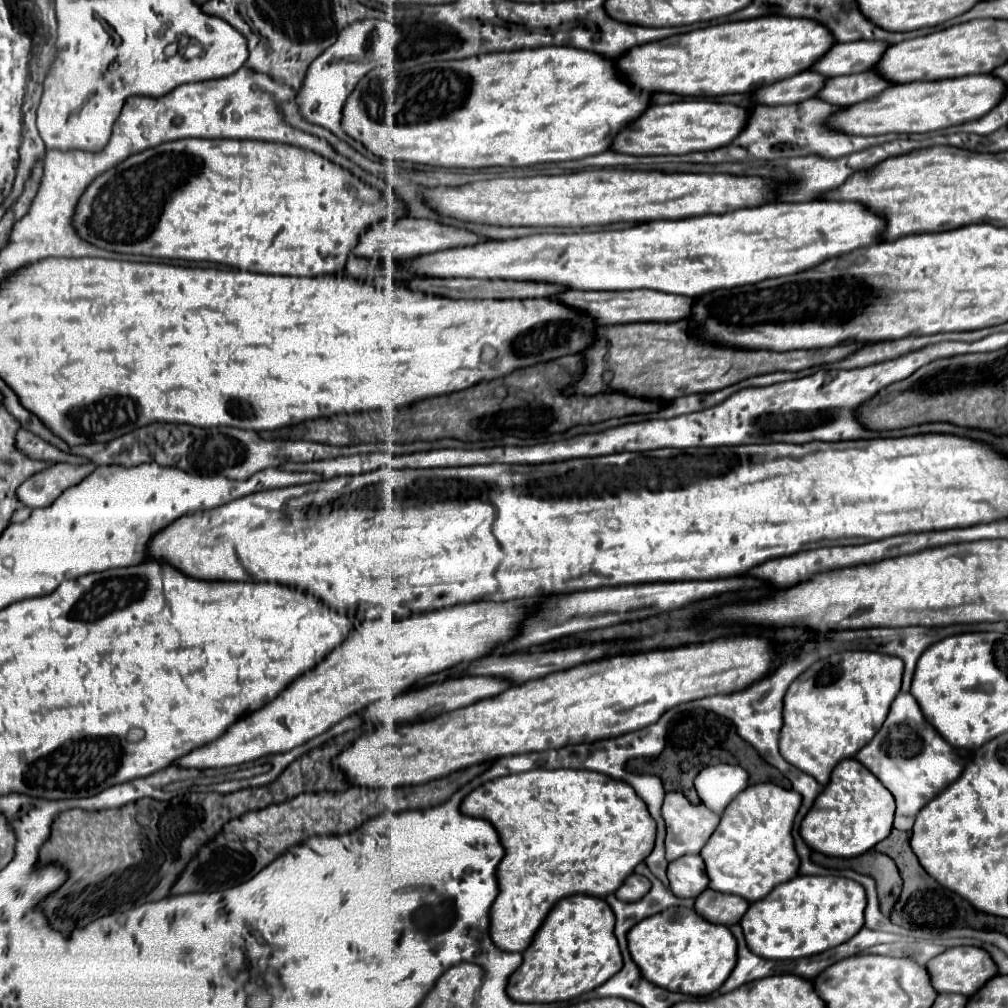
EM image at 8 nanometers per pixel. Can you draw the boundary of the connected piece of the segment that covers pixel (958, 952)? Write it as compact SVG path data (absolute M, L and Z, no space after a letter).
M951 947L927 963L931 983L939 993L975 995L999 971L981 947Z

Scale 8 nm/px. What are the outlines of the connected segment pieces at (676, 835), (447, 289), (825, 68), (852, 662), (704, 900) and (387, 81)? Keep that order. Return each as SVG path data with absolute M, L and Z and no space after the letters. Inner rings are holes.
M683 793L665 795L663 819L667 823L667 861L697 855L719 825L719 815L705 805L691 805Z
M419 279L411 283L415 289L451 297L451 299L529 299L529 297L551 297L557 293L569 291L567 287L559 287L553 283L507 283L505 279Z
M855 41L855 43L839 43L831 47L819 63L811 67L811 71L817 71L827 77L837 75L851 75L851 73L863 73L867 69L873 69L875 63L883 57L889 43L883 41Z
M843 651L813 663L785 695L785 723L779 737L783 759L827 785L833 767L841 759L855 757L881 729L901 689L901 675L903 661L899 657L873 651Z
M705 889L697 899L695 899L695 911L703 915L711 923L721 923L721 925L735 925L741 921L749 907L749 901L737 895L727 895L719 893L713 889Z
M537 47L537 49L519 49L519 51L509 51L509 53L477 55L477 57L469 57L461 61L427 63L427 65L419 65L407 71L393 71L393 73L383 71L383 67L373 69L359 81L359 85L347 99L347 105L343 109L343 127L351 137L361 141L373 155L383 157L383 159L411 161L411 163L423 163L423 165L433 165L433 167L465 167L465 169L529 167L537 163L573 161L573 159L583 159L583 157L609 151L611 143L615 141L615 135L623 127L639 119L639 115L643 115L643 111L647 111L649 105L651 105L651 95L633 87L629 81L625 81L617 69L615 59L595 55L593 51L579 51L575 47Z

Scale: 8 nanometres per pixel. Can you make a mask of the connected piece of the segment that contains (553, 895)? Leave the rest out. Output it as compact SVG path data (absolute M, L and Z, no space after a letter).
M533 769L497 777L471 791L463 799L461 811L491 821L505 847L505 857L497 869L499 895L491 907L491 939L503 951L525 951L559 899L573 893L597 897L615 893L633 869L649 857L657 835L655 821L633 787L597 771Z

